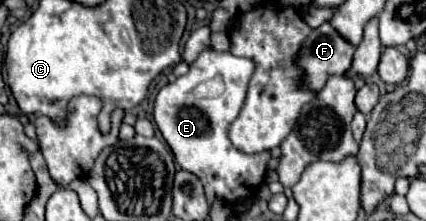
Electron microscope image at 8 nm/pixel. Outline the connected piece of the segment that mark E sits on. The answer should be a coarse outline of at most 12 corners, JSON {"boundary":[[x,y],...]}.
{"boundary":[[204,49],[154,121],[208,203],[248,201],[270,153],[226,135],[252,59]]}

